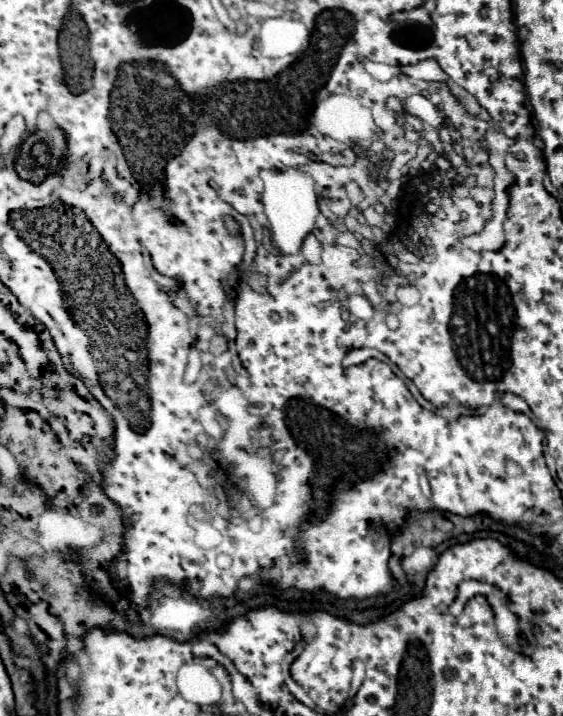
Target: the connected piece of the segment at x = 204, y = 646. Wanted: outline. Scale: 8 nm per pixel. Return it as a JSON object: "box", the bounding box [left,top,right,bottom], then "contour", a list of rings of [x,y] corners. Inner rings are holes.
{"box":[192,637,217,658],"contour":[[[203,637],[195,639],[192,645],[192,651],[197,657],[211,658],[210,656],[217,655],[217,648],[214,645],[209,645],[209,642]]]}

